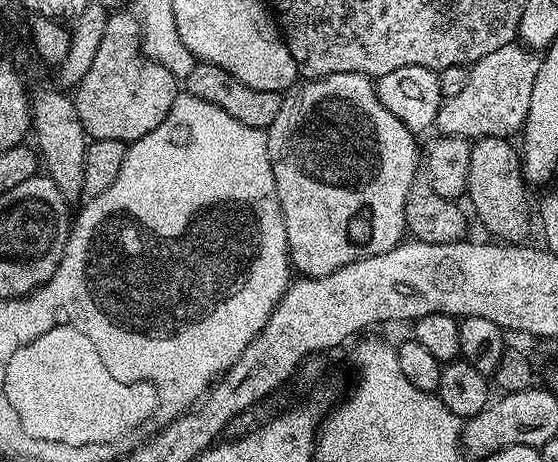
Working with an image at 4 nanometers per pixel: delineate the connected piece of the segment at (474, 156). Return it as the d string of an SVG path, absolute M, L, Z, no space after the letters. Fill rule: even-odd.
M481 137L471 141L466 200L471 200L479 221L503 243L519 243L533 225L533 209L527 206L528 182L523 180L521 153L506 137Z

